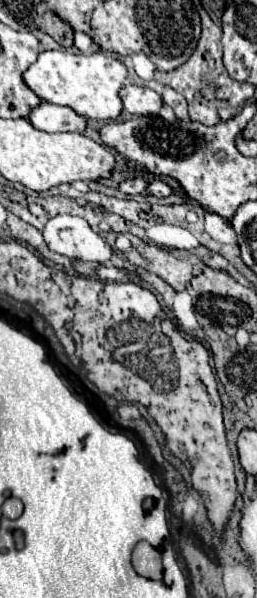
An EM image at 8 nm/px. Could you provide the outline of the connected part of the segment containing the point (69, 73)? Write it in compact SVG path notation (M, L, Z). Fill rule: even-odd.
M42 31L39 33L38 39L53 50L42 50L40 47L42 53L38 55L36 63L32 63L24 73L26 85L48 103L72 107L76 113L88 119L102 119L102 121L116 119L124 109L118 93L128 77L126 65L118 57L104 51L92 55L74 55L68 49L57 50L55 40L43 33Z

